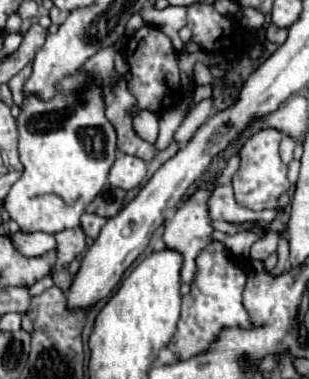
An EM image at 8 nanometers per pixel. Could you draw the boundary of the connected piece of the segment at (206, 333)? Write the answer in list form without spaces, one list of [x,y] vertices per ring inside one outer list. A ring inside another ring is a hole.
[[[214,242],[198,256],[198,274],[192,282],[190,294],[182,298],[182,316],[178,322],[178,330],[170,340],[170,348],[176,358],[192,358],[200,354],[202,348],[208,348],[216,340],[222,326],[250,328],[248,314],[242,306],[246,272],[242,270],[242,266],[236,264],[234,258],[226,256],[224,252],[226,246],[222,242]]]

